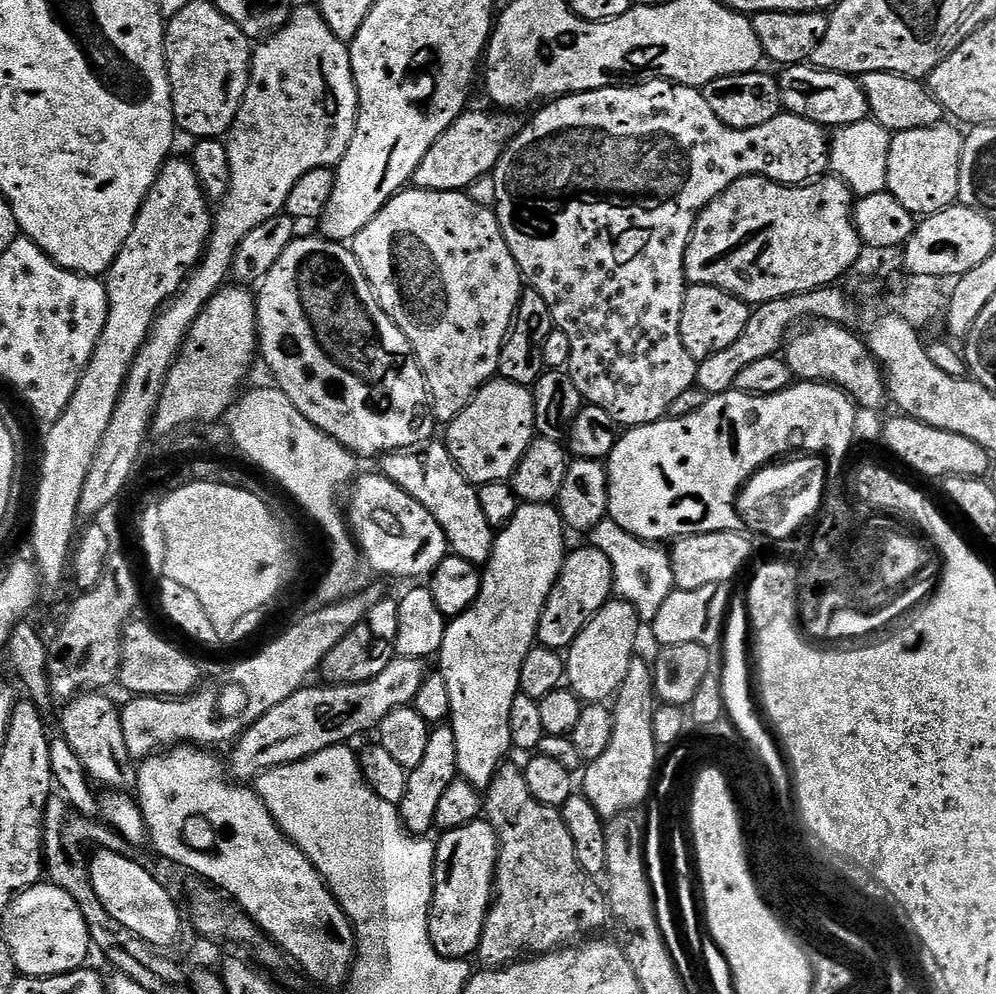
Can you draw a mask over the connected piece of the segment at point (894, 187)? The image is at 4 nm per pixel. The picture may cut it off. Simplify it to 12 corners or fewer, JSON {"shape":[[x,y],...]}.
{"shape":[[895,133],[887,191],[913,216],[960,199],[965,133]]}

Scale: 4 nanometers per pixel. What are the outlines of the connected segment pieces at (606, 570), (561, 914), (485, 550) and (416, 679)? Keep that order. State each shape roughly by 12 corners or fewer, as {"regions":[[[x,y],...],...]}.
{"regions":[[[569,551],[536,631],[557,650],[613,599],[610,558]],[[502,765],[500,839],[478,957],[555,952],[610,920],[563,811]],[[443,443],[379,471],[434,514],[455,555],[492,555],[477,485]],[[397,658],[361,684],[300,688],[235,741],[252,782],[379,729],[424,689]]]}

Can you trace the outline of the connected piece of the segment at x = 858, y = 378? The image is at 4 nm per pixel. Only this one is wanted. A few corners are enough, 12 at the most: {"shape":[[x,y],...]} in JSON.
{"shape":[[816,322],[786,344],[797,381],[886,404],[884,373],[851,327]]}

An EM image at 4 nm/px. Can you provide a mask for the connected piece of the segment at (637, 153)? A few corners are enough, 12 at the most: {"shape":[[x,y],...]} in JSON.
{"shape":[[671,80],[545,103],[494,169],[581,401],[696,382],[684,259],[731,184],[811,184],[822,124]]}

